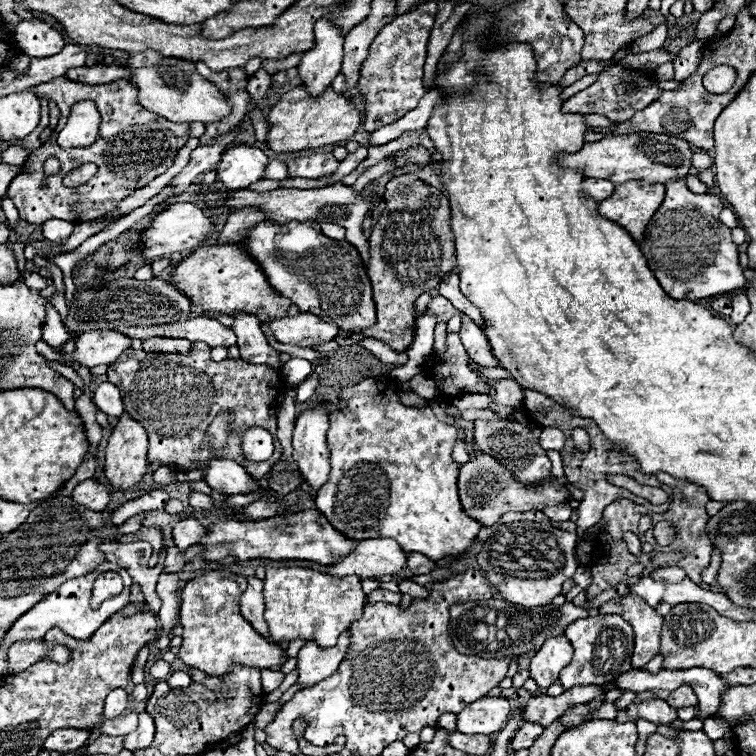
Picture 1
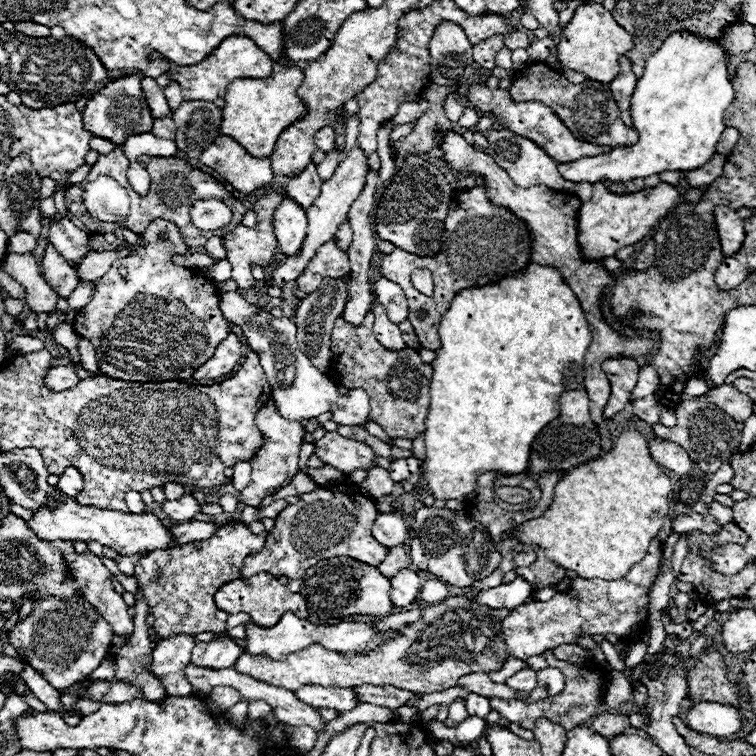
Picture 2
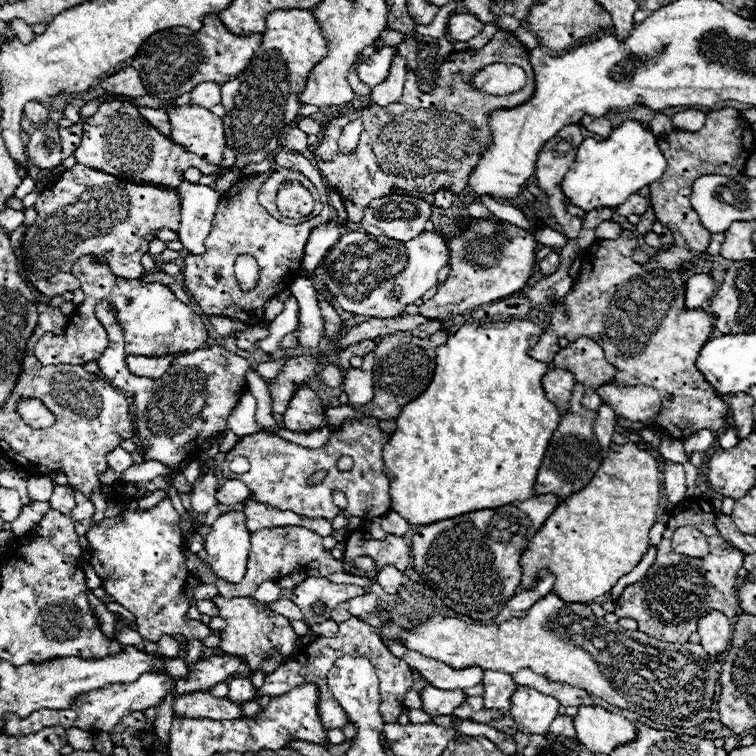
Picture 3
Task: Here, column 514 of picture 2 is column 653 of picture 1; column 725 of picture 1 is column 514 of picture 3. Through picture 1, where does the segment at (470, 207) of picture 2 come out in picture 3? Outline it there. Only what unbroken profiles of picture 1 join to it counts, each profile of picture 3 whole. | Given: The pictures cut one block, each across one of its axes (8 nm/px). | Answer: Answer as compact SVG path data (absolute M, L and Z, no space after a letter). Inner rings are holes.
M464 218L462 232L446 242L448 246L448 266L450 274L434 298L426 300L420 306L420 314L430 320L446 322L454 316L462 316L472 312L474 306L490 304L494 300L502 300L514 292L520 292L526 282L534 276L538 240L530 230L522 230L514 224L502 222L494 224L492 220L476 220Z

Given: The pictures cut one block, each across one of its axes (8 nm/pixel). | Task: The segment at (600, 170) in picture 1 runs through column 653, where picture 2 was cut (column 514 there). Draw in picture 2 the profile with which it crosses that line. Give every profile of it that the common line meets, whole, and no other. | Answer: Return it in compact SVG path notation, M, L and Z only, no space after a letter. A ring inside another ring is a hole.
M488 130L486 134L486 140L488 140L488 148L486 148L486 154L490 154L494 158L494 162L498 166L502 166L514 184L518 186L536 186L536 184L546 184L554 190L561 190L562 192L572 192L575 186L574 182L566 182L562 178L558 178L558 172L556 172L556 162L538 146L534 144L532 140L528 138L522 138L510 130Z

